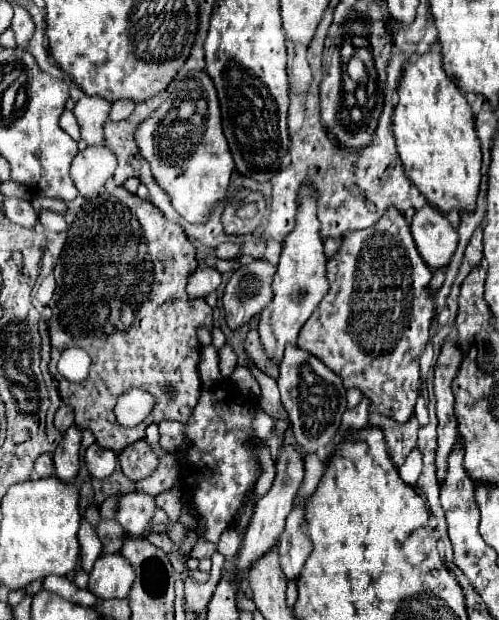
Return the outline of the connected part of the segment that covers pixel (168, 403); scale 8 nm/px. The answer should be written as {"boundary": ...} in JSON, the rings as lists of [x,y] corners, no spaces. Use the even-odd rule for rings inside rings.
{"boundary":[[[117,188],[115,192],[105,192],[105,194],[99,194],[95,200],[89,200],[81,206],[81,210],[77,212],[73,224],[69,226],[67,230],[67,240],[65,240],[65,246],[63,246],[63,252],[59,256],[59,262],[55,266],[55,278],[57,278],[57,288],[55,288],[55,294],[49,302],[49,308],[51,308],[51,318],[49,318],[49,336],[51,336],[51,364],[49,364],[49,370],[53,374],[53,378],[59,382],[59,396],[63,400],[63,404],[67,406],[73,406],[73,412],[75,412],[75,426],[77,428],[87,428],[93,432],[95,440],[97,440],[97,446],[101,448],[109,448],[109,450],[117,450],[121,452],[125,446],[133,444],[135,440],[141,440],[145,438],[145,428],[149,424],[161,424],[165,420],[177,420],[177,422],[187,422],[193,414],[193,408],[201,396],[201,380],[199,380],[199,360],[201,360],[201,344],[199,344],[199,338],[197,338],[197,332],[199,328],[207,328],[209,332],[213,330],[213,310],[209,304],[205,304],[205,298],[189,298],[187,292],[185,292],[185,286],[189,282],[189,276],[197,270],[197,260],[195,260],[195,248],[193,244],[187,240],[187,234],[183,232],[181,226],[169,222],[149,200],[141,200],[139,196],[131,194],[129,190],[125,188]],[[175,294],[175,304],[173,306],[165,306],[165,302],[169,300],[169,296]],[[67,348],[83,348],[87,350],[87,354],[91,356],[91,372],[87,376],[85,382],[81,384],[73,384],[69,380],[65,380],[59,372],[57,372],[57,362],[63,354],[63,350]],[[129,388],[143,388],[147,390],[151,396],[155,396],[155,410],[153,414],[141,424],[141,426],[135,426],[135,428],[125,428],[121,424],[115,424],[115,416],[113,416],[113,406],[115,406],[115,398],[119,394],[123,394],[125,390]]]}

